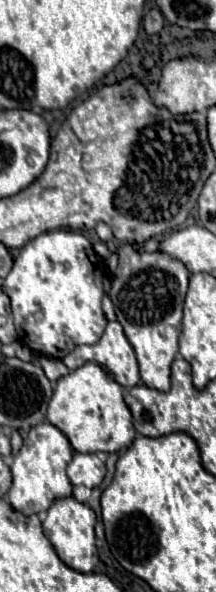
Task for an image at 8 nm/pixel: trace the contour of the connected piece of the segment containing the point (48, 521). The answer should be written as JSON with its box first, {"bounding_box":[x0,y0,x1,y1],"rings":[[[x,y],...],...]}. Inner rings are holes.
{"bounding_box":[42,498,98,574],"rings":[[[62,498],[56,500],[48,512],[46,518],[42,522],[44,526],[44,534],[46,538],[52,542],[56,554],[60,556],[60,560],[76,570],[76,572],[84,572],[90,574],[94,572],[96,564],[98,564],[98,552],[96,552],[96,534],[94,534],[94,522],[96,522],[96,514],[92,512],[92,508],[88,504],[80,504],[74,498]]]}

